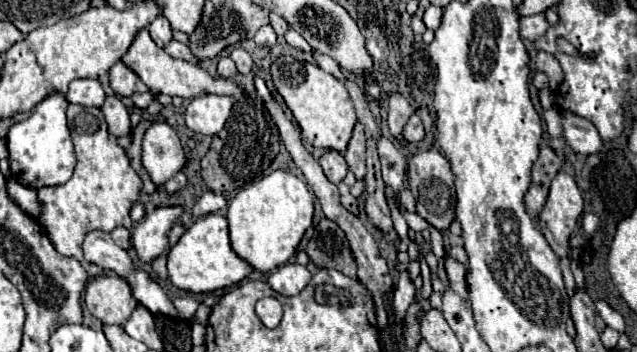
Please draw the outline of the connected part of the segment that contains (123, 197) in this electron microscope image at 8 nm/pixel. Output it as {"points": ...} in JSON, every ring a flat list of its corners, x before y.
{"points":[[68,104,68,128,70,128,72,142,74,142,74,152,76,152,76,168,74,168,74,174,72,174,72,178,66,184,40,188,38,190,38,198,40,198,42,206,44,206,44,210,42,210,42,222,44,222,44,226,46,226,46,220,48,220,48,224,56,230,56,232,48,232,54,248,62,256,76,258,84,266,84,270,88,272,88,262,84,260,82,248,80,248,82,246,82,240,84,240,84,234,90,232,90,230,96,230,96,228,106,230,106,232,114,230,116,226,132,228,134,222,130,220,130,208,132,208,132,204,140,196,142,180,130,168,128,156,118,146,116,138,106,130,106,120,104,120,100,108,86,108,86,106,80,106,80,104]]}

